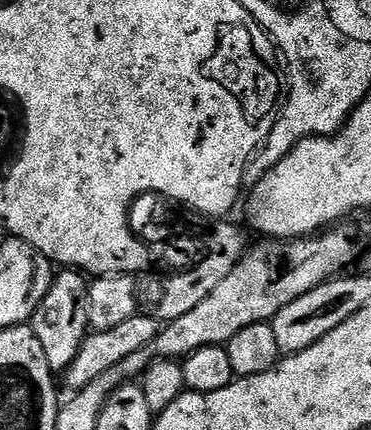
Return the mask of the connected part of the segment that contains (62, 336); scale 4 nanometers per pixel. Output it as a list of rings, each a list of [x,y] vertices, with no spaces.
[[[61,269],[54,274],[53,284],[43,297],[39,309],[33,314],[31,326],[35,337],[43,345],[43,354],[47,356],[47,365],[55,373],[63,373],[75,361],[79,349],[91,328],[87,321],[87,293],[90,280],[82,272]]]

